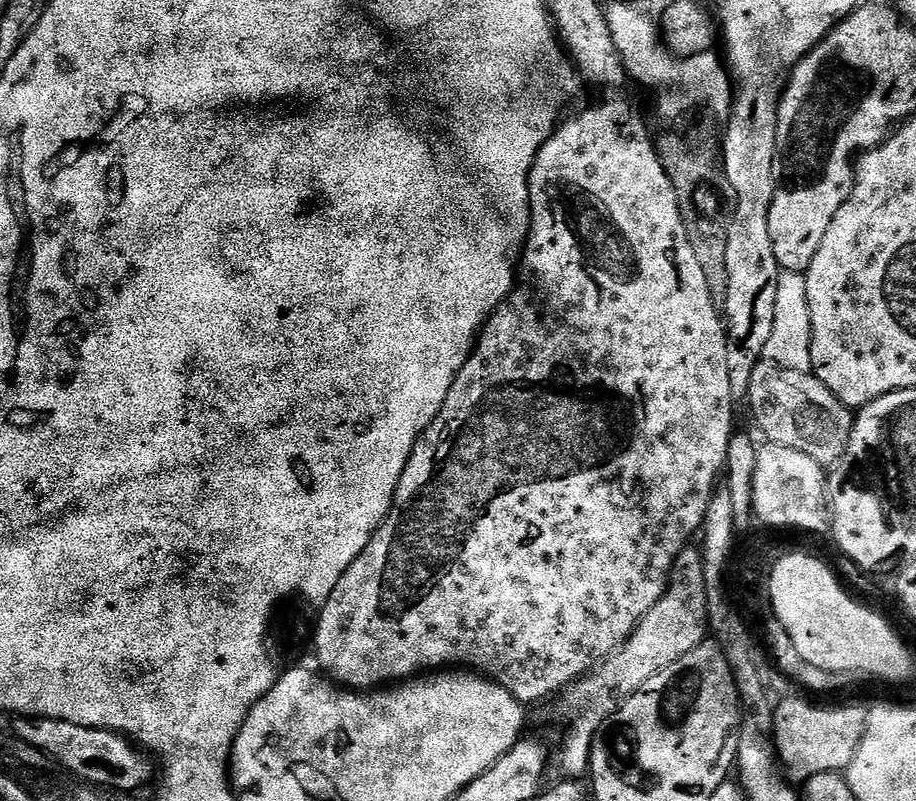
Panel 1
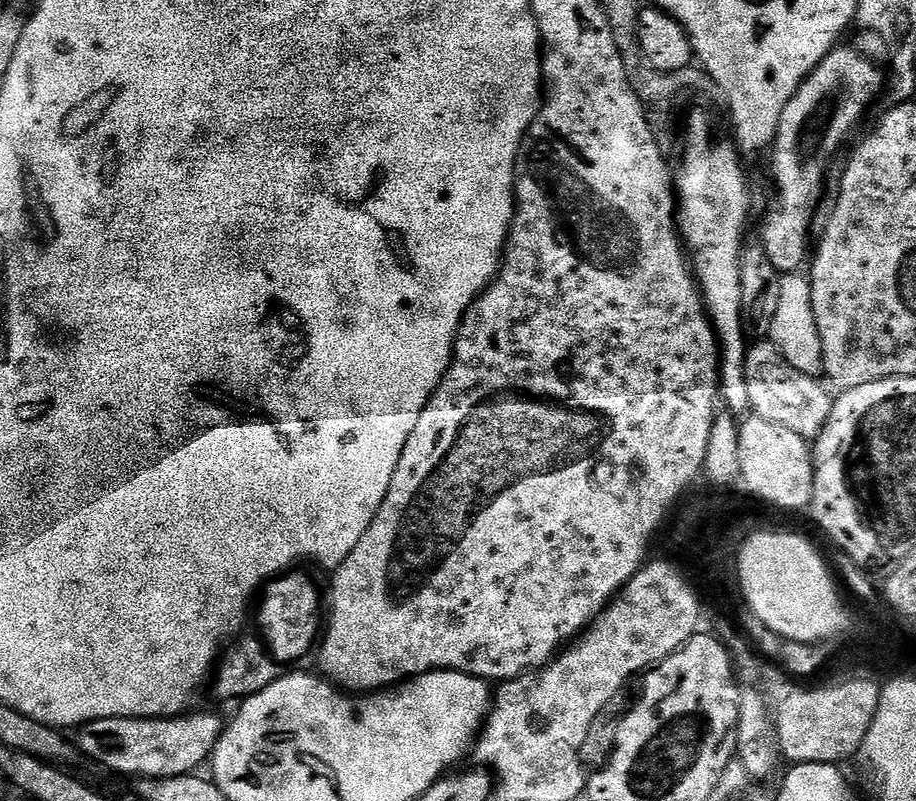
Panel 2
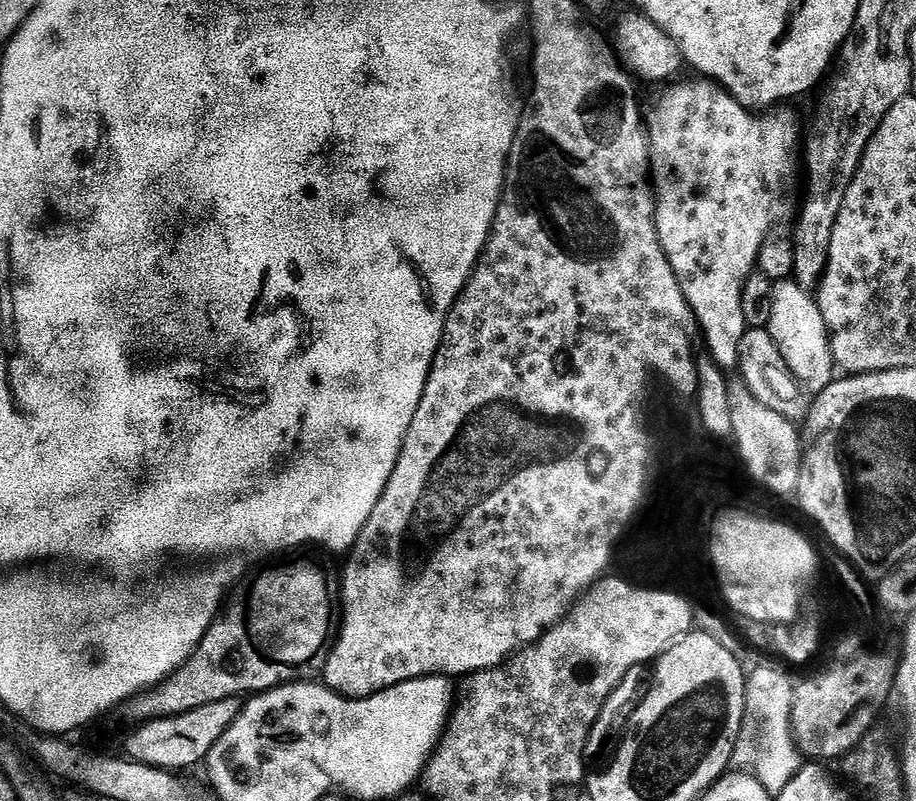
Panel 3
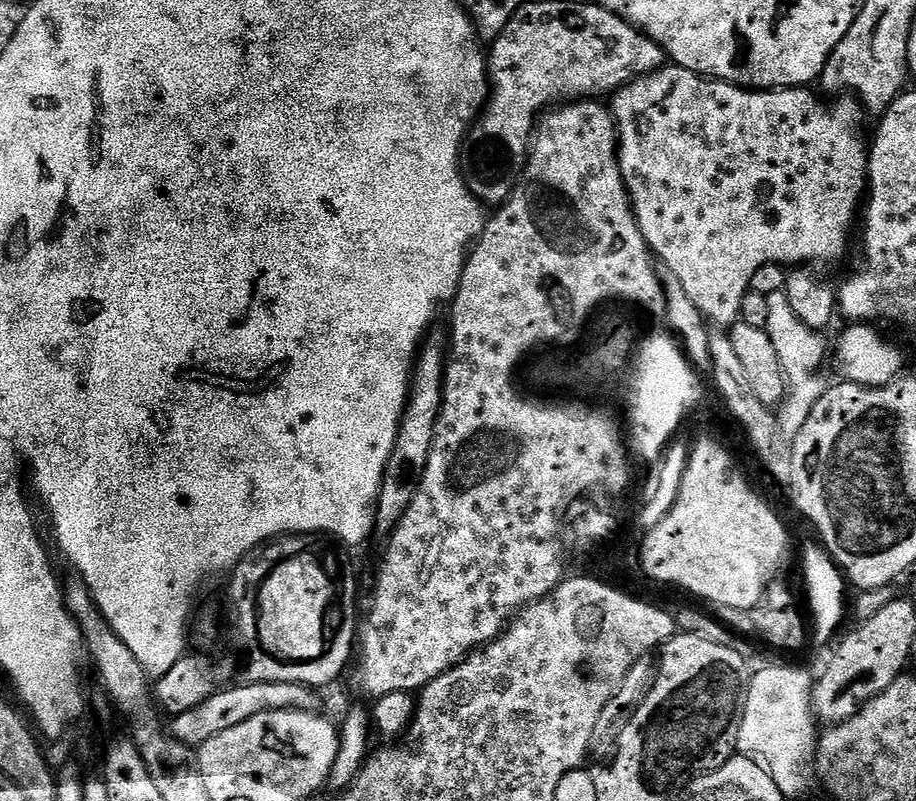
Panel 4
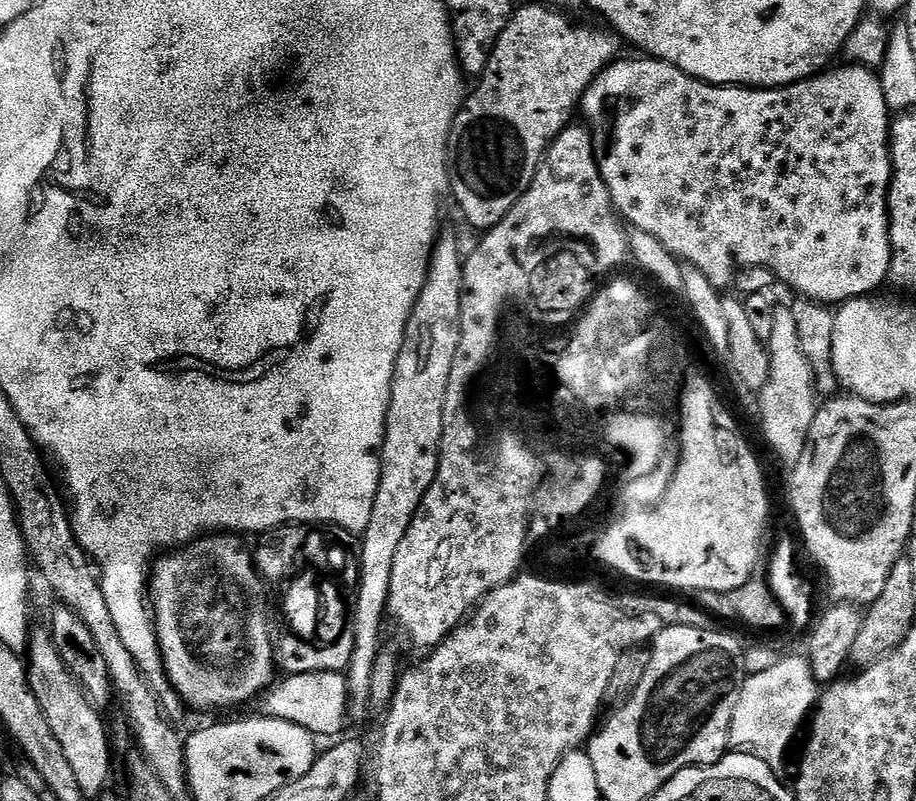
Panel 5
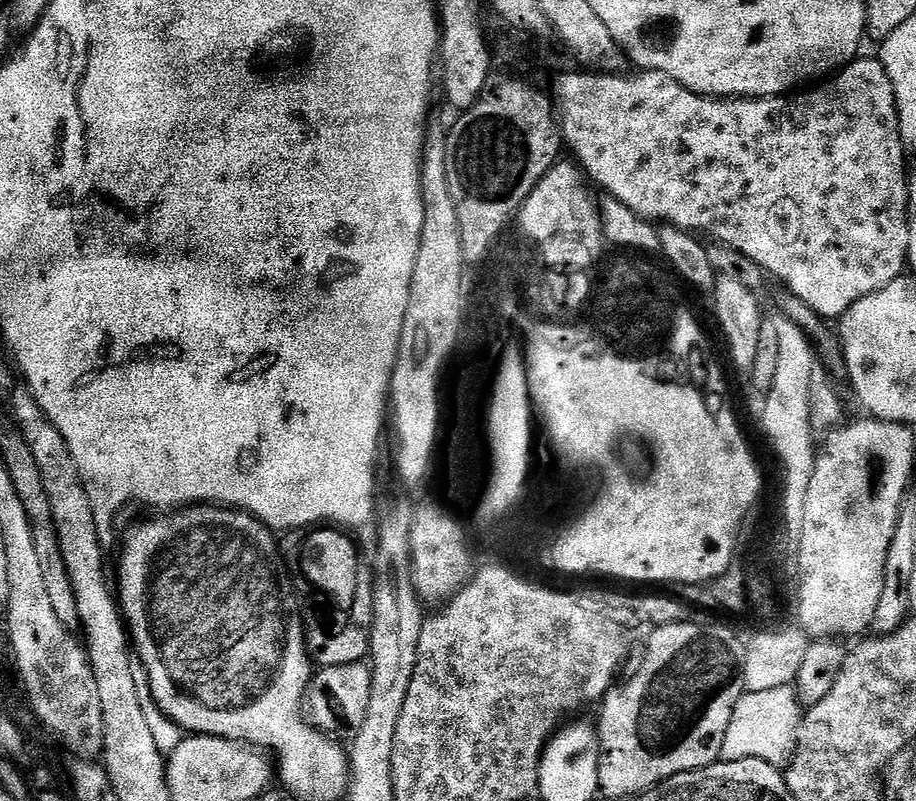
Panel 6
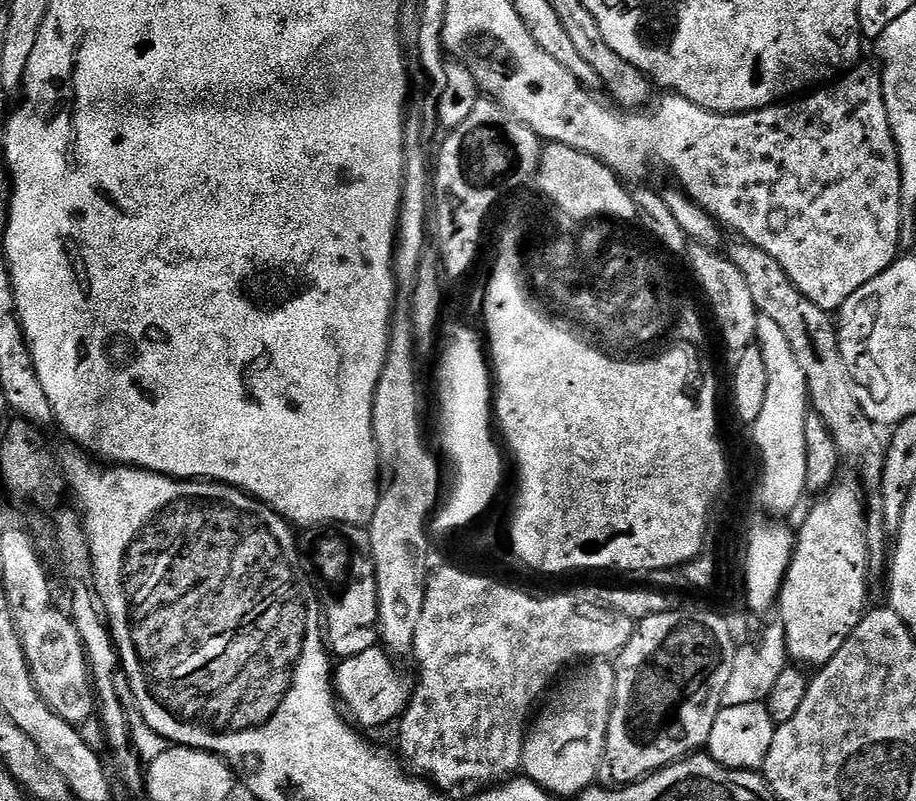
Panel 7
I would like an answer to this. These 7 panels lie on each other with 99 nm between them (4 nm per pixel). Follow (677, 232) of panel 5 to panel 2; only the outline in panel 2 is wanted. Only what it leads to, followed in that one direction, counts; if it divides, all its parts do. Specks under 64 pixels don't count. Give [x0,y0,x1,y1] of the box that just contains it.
[674,112,752,418]

